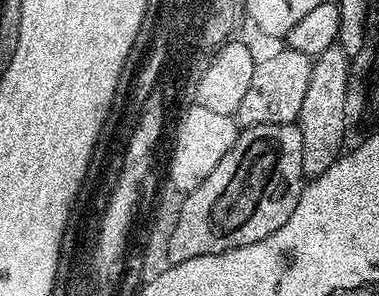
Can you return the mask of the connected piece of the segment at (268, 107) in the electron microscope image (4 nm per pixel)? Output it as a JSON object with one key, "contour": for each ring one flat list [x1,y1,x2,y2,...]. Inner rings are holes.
{"contour":[[290,48,257,60,253,81,238,105,238,111,234,114,237,122,243,128,266,123,297,122,302,109,303,96,306,95,307,84,310,83,312,62,313,58,306,56,304,52]]}

